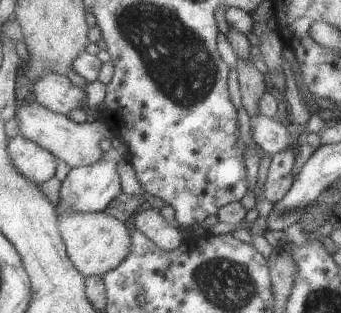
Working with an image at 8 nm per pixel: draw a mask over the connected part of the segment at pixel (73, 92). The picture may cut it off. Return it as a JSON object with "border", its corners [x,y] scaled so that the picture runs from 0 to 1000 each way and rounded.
{"border":[[[141,230],[94,268],[88,304],[144,351],[191,364],[235,345],[252,294],[246,281],[223,272],[214,243]]]}

